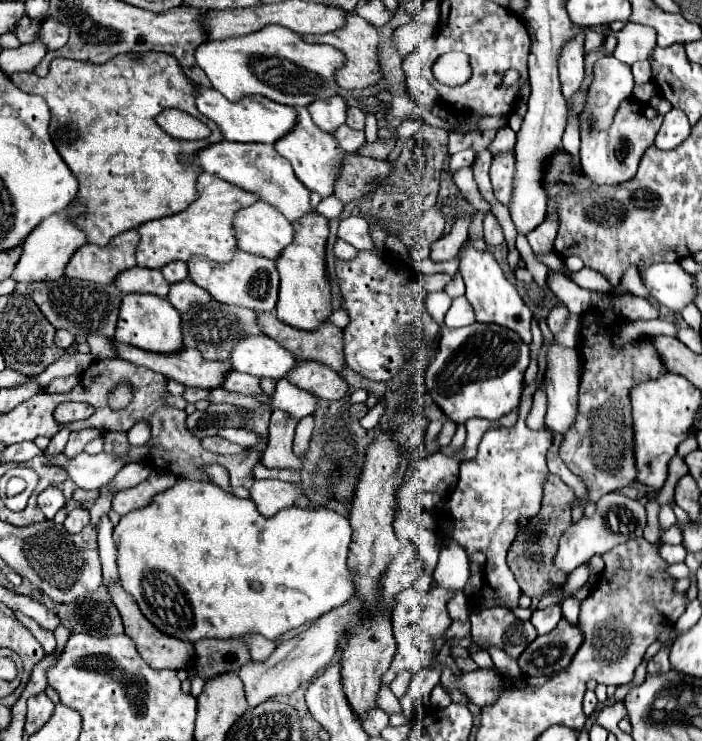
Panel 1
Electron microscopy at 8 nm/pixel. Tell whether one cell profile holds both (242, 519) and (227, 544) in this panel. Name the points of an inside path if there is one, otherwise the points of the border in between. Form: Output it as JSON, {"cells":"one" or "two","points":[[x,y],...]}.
{"cells":"one","points":[[233,532]]}

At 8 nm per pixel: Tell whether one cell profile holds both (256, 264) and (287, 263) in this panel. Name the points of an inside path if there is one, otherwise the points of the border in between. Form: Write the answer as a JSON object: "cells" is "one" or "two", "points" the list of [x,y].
{"cells":"two","points":[[275,260],[275,264],[279,273],[279,293],[275,310]]}

